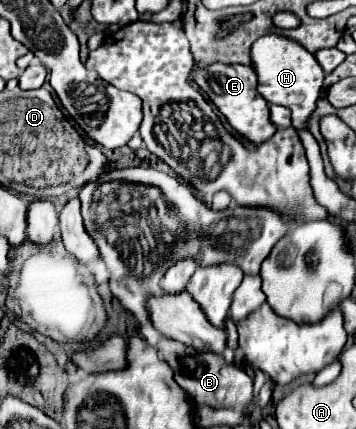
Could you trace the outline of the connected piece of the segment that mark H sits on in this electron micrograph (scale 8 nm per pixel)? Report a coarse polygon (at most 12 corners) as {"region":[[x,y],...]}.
{"region":[[277,33],[251,47],[257,91],[307,127],[325,79],[317,59]]}

